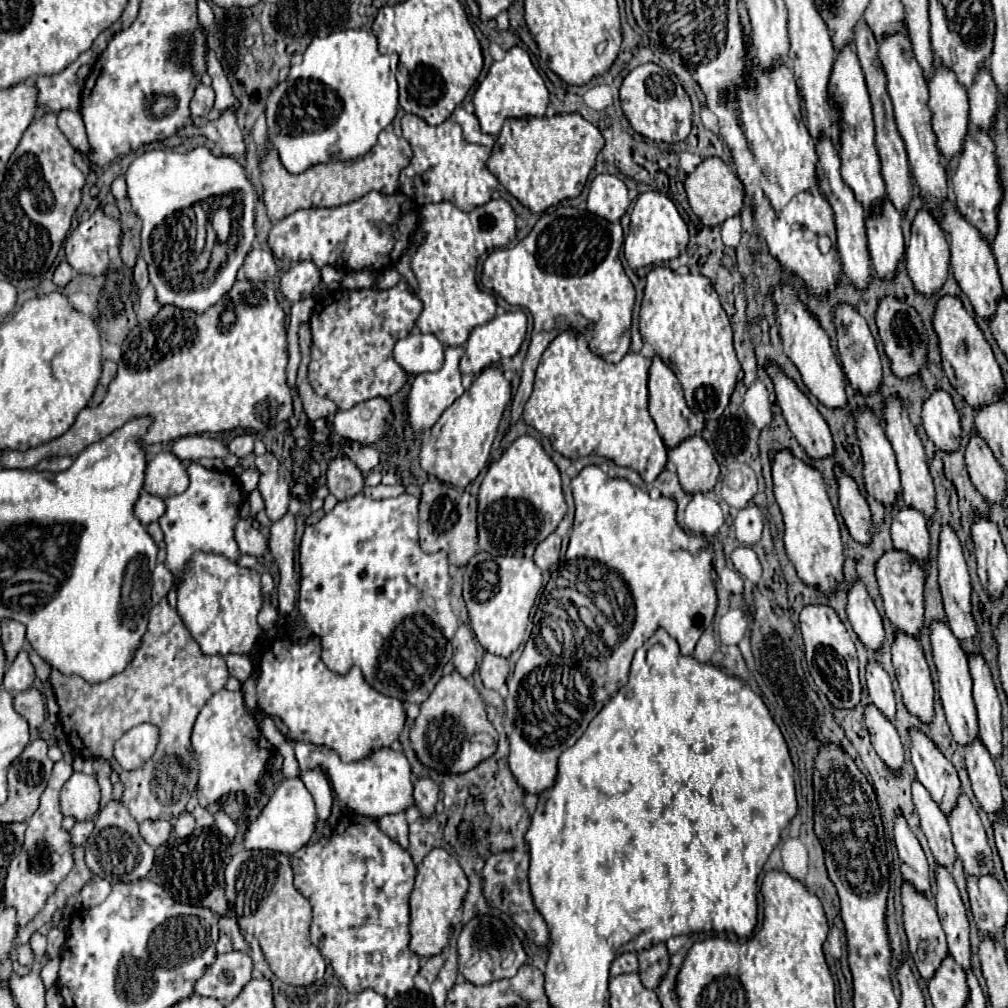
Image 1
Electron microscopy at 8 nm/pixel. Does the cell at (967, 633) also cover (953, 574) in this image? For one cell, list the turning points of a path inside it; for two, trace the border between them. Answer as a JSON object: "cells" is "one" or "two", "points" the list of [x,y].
{"cells":"one","points":[[952,608]]}

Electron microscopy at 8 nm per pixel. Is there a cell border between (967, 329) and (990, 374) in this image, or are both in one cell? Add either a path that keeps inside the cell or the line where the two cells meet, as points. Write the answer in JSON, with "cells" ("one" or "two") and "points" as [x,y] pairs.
{"cells":"one","points":[[972,352]]}

